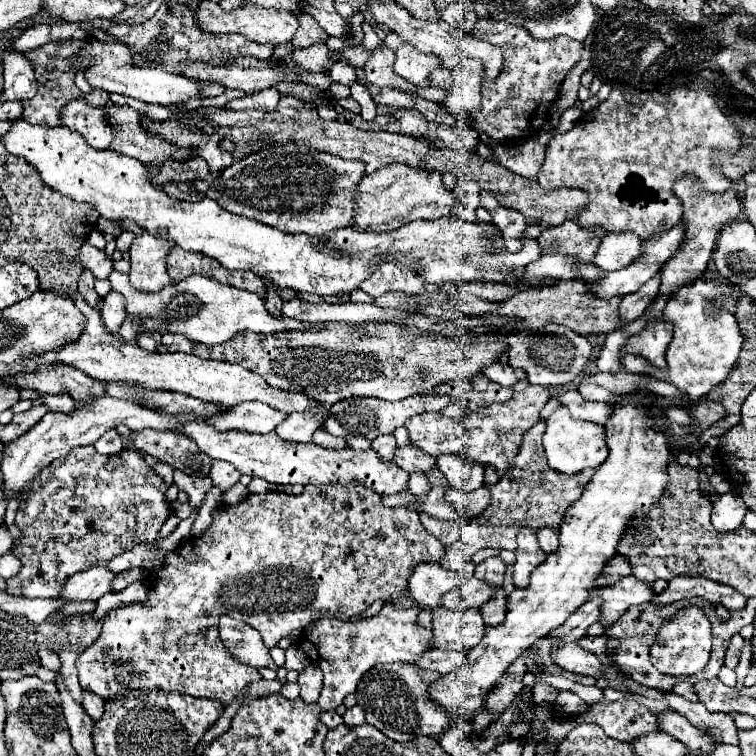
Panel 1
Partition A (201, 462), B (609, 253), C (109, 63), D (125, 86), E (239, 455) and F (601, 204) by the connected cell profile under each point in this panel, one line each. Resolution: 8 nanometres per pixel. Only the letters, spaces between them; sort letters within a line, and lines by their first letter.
A
B
C D
E
F

